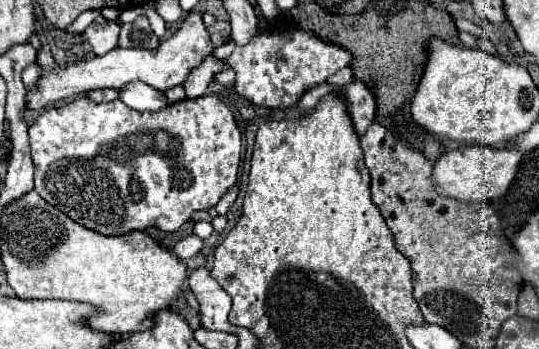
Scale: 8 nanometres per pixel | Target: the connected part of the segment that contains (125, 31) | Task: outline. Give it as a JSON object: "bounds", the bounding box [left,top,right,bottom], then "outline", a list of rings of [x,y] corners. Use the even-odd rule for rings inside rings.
{"bounds":[118,16,158,48],"outline":[[[138,16],[130,24],[120,24],[118,46],[120,48],[156,48],[158,46],[158,38],[150,30],[148,18],[146,16]]]}

